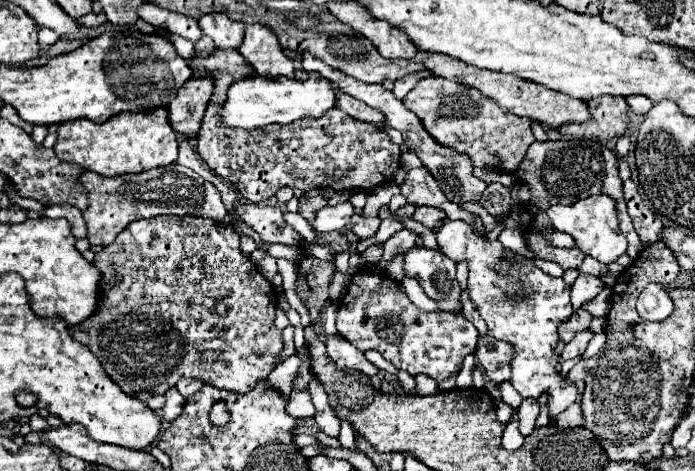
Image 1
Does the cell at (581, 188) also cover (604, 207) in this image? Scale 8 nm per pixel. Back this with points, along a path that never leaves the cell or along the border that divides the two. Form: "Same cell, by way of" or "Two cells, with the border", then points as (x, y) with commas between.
Two cells, with the border (548, 210), (555, 205), (571, 206), (580, 200), (585, 200), (595, 195), (609, 196), (615, 200), (619, 231), (626, 236), (627, 240)

